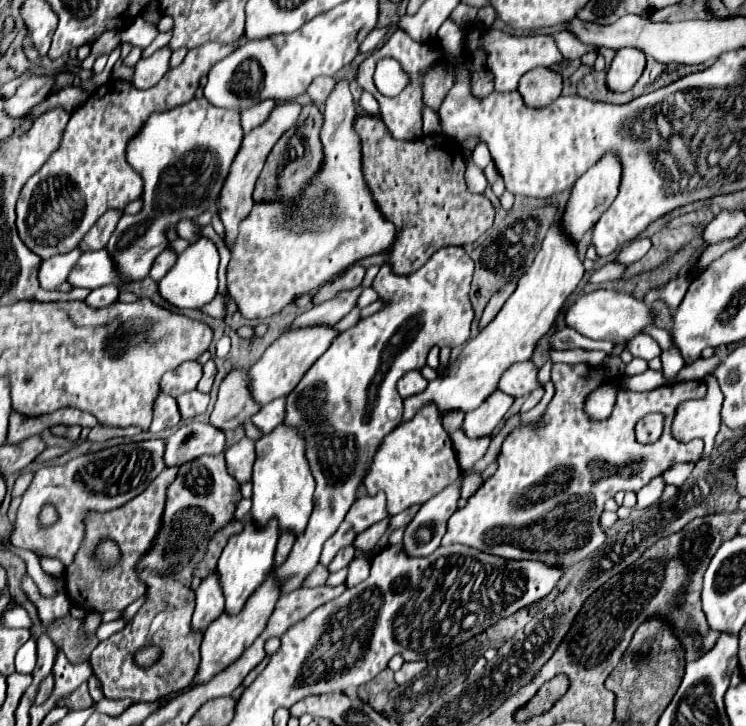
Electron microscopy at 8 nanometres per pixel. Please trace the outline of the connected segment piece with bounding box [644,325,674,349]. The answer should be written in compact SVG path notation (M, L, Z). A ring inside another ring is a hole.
M652 325L652 327L648 327L644 333L652 335L652 337L658 341L660 349L670 349L670 347L674 347L674 343L672 343L672 337L670 337L670 333L668 333L666 329L658 329L656 325Z

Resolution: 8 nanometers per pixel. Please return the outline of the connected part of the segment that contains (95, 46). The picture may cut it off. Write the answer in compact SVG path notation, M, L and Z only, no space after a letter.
M109 30L104 32L102 36L92 44L89 56L82 61L80 67L86 70L92 69L97 57L103 54L110 54L119 44L123 44L119 31Z

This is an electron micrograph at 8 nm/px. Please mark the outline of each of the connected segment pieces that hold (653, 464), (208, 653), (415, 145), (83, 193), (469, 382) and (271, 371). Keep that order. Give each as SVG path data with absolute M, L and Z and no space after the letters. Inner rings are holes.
M554 363L552 381L556 385L556 395L548 403L544 415L536 421L536 425L522 425L514 429L502 443L502 453L498 455L496 473L484 481L478 491L466 501L464 507L458 507L448 519L448 531L442 539L442 545L464 543L468 547L480 549L484 553L492 553L504 559L534 559L544 561L546 565L560 565L568 569L570 565L586 559L592 551L600 549L606 541L606 533L600 527L600 515L604 511L604 503L614 497L620 489L638 491L654 477L662 475L676 463L696 463L702 457L704 441L694 439L690 443L676 441L670 435L670 423L676 413L678 403L686 399L700 399L706 395L704 381L682 381L674 385L662 385L652 391L634 393L620 391L616 399L616 407L606 421L592 421L582 411L584 397L598 385L598 381L586 379L588 365L568 365ZM648 413L664 413L664 433L656 443L642 445L636 441L634 427L638 419Z
M268 575L268 579L264 581L264 585L260 585L256 589L256 593L252 593L252 597L246 601L244 609L238 615L220 615L216 621L212 621L212 625L206 629L202 645L200 645L200 665L198 665L198 673L194 677L194 681L188 687L159 699L160 702L168 701L169 698L180 696L187 693L192 687L204 685L208 683L216 673L224 671L228 665L232 665L232 661L238 661L240 655L248 649L248 645L252 645L252 641L262 633L264 625L268 625L268 619L276 607L278 601L278 585L274 581L272 575Z
M360 113L354 119L354 129L362 141L362 175L368 177L368 189L382 211L382 215L396 225L396 239L388 251L388 267L398 275L408 275L418 271L426 261L442 247L468 245L474 243L482 233L486 233L494 223L494 207L484 195L474 195L464 183L464 157L458 141L438 135L420 137L416 141L396 141L380 117L370 113Z
M224 43L200 45L192 51L188 51L186 59L178 67L170 69L160 79L160 83L150 89L138 89L126 81L108 81L104 87L96 89L88 97L88 101L72 113L72 117L64 129L60 149L56 149L56 153L52 153L52 157L48 157L48 161L40 167L40 171L36 171L22 187L22 193L16 203L16 215L18 215L16 227L18 227L18 235L24 241L24 245L30 251L34 251L36 255L40 255L42 259L48 259L56 253L72 251L74 247L80 245L80 241L90 231L90 227L108 209L124 209L126 203L138 199L142 195L142 179L126 163L126 143L140 131L142 123L148 119L148 115L152 111L164 111L164 109L170 109L170 107L190 101L194 97L196 89L200 87L200 77L206 75L214 63L218 63L220 59L230 55L234 49L236 49L234 43L230 43L230 45L224 45Z
M558 219L550 227L542 249L538 251L530 269L520 277L516 291L504 303L502 311L482 329L474 339L470 339L458 359L448 365L442 377L428 383L426 391L412 395L403 401L404 421L414 417L414 413L428 401L434 401L442 413L460 409L464 413L474 411L490 393L496 391L496 381L500 381L504 369L518 361L528 361L536 349L536 343L554 325L564 301L578 287L584 277L584 265L576 255L576 245L568 243L562 233L558 233Z
M308 327L308 329L292 329L282 333L254 363L248 371L250 375L250 395L256 403L266 405L278 397L288 395L304 377L304 373L312 367L312 363L330 347L332 339L336 337L336 331L332 327Z

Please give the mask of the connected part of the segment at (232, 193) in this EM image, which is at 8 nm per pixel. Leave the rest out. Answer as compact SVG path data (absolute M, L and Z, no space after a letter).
M288 101L288 103L278 103L274 107L274 111L270 113L268 121L264 121L260 127L252 129L244 141L242 141L242 147L240 147L240 153L236 155L234 163L232 163L232 169L230 169L230 175L224 183L224 189L222 189L222 195L220 195L220 203L218 203L218 211L220 211L220 219L226 227L226 247L232 249L236 237L238 237L238 227L240 227L240 221L244 221L244 217L248 217L248 213L252 211L252 191L254 191L254 183L260 175L260 169L264 167L264 161L268 157L268 153L272 151L272 147L276 145L278 137L284 135L288 129L292 129L292 125L296 125L296 119L300 117L300 109L302 105L300 103L294 103L294 101Z

